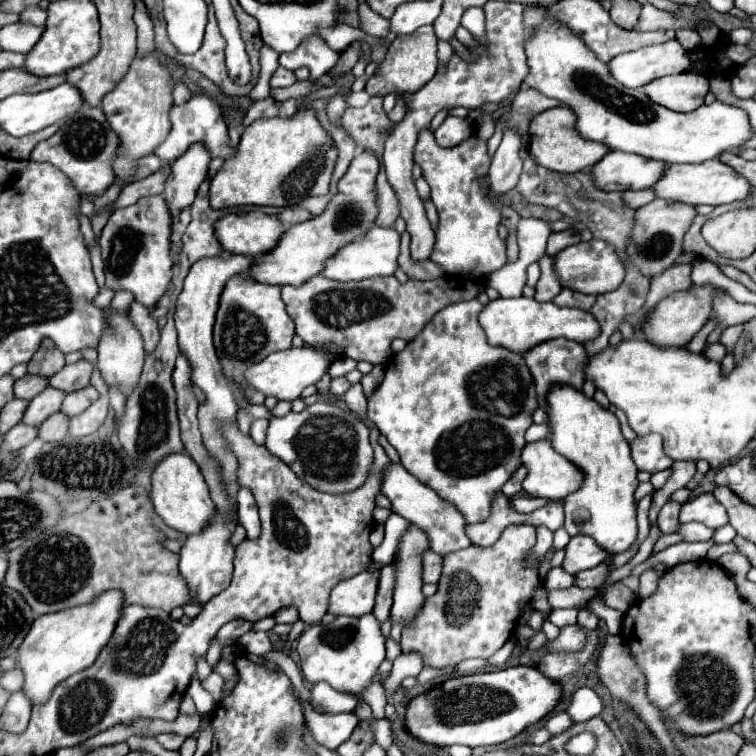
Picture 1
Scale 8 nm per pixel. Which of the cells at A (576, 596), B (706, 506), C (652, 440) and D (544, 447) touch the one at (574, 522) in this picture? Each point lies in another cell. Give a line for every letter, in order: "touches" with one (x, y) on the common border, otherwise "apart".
A: apart
B: apart
C: touches (632, 457)
D: touches (572, 463)

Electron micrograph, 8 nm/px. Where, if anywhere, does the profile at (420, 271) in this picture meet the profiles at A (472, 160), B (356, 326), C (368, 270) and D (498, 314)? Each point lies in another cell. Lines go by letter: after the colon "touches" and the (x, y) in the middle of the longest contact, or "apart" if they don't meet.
A: touches (440, 266)
B: touches (429, 279)
C: touches (399, 251)
D: apart

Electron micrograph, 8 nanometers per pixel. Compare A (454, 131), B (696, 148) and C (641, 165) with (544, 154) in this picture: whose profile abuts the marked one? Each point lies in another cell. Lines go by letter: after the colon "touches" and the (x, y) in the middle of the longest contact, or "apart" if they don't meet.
A: apart
B: touches (579, 133)
C: touches (598, 160)

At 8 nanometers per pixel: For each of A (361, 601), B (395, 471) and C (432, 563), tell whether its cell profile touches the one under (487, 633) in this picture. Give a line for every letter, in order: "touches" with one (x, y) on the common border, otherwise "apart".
A: apart
B: touches (456, 551)
C: touches (441, 570)

